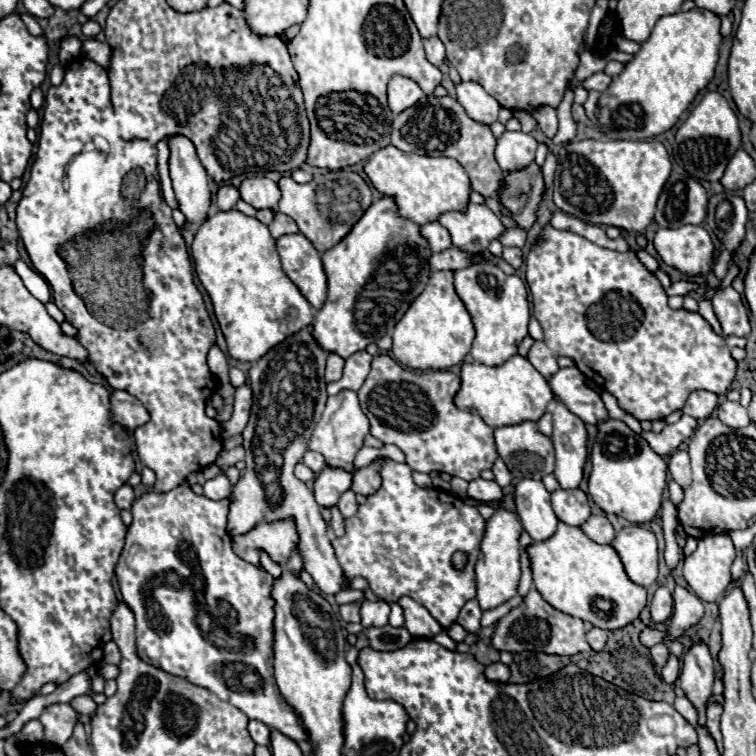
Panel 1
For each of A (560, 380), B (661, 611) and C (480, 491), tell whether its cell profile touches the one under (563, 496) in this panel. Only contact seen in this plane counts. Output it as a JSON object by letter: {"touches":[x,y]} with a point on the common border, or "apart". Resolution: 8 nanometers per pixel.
{"A":"apart","B":"apart","C":"apart"}

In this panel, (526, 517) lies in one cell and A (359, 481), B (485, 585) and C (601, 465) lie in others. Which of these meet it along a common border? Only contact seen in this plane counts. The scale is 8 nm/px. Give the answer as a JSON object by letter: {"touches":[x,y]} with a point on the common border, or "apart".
{"A":"apart","B":{"touches":[519,521]},"C":"apart"}

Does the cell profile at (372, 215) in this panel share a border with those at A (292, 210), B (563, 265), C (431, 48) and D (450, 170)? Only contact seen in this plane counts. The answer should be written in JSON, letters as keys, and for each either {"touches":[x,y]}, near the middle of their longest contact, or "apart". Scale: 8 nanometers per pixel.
{"A":{"touches":[349,229]},"B":"apart","C":"apart","D":{"touches":[399,211]}}

